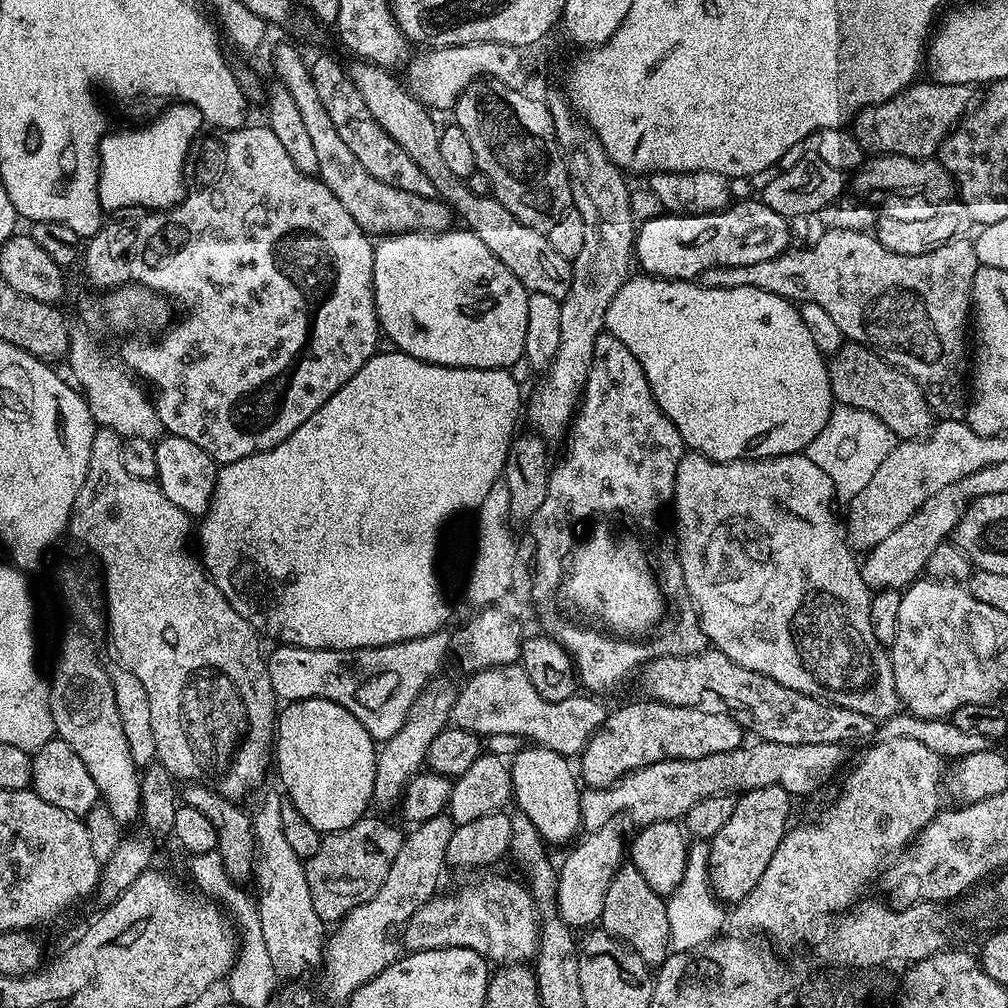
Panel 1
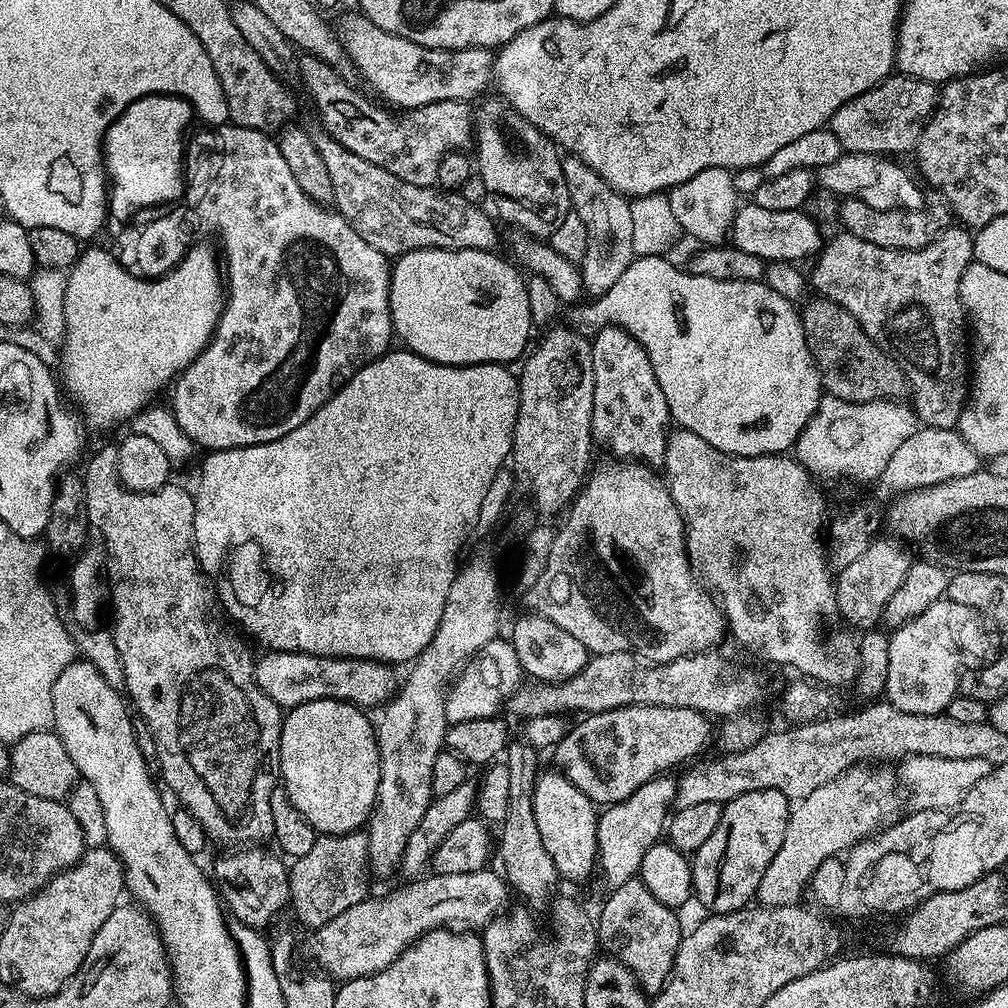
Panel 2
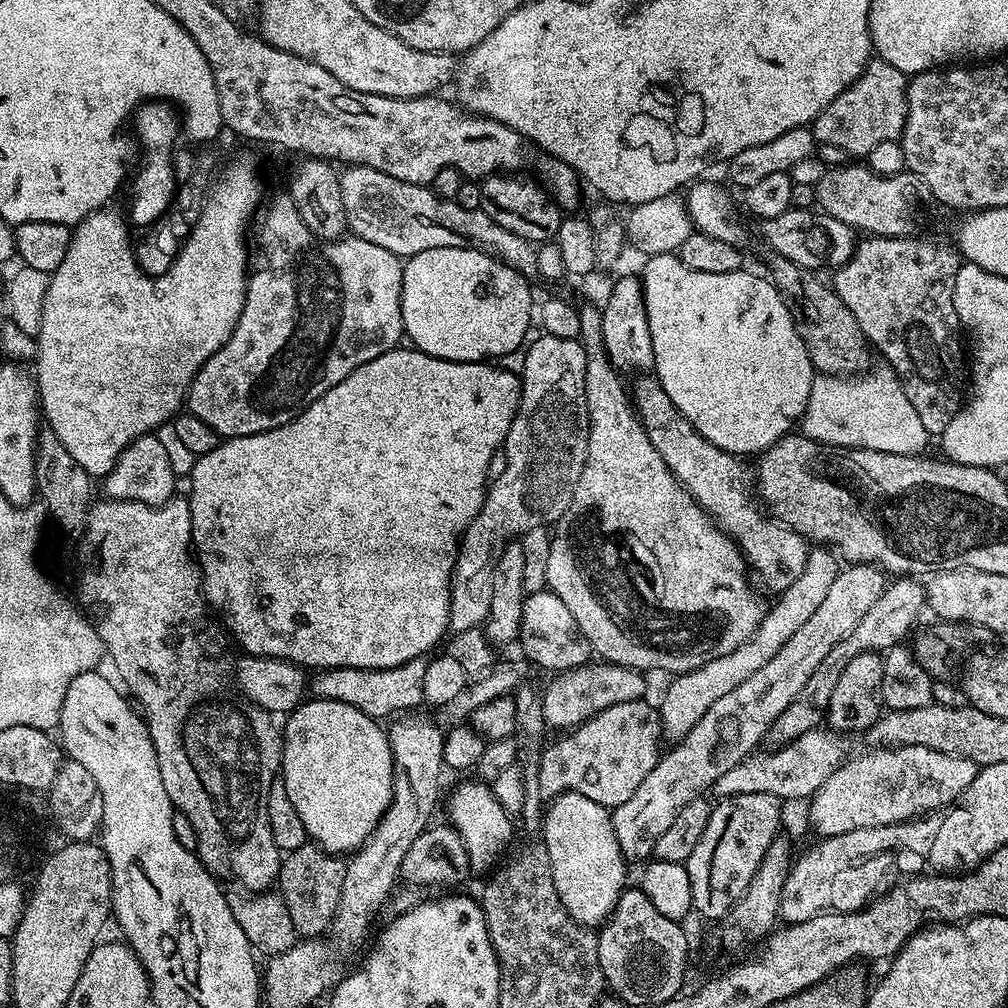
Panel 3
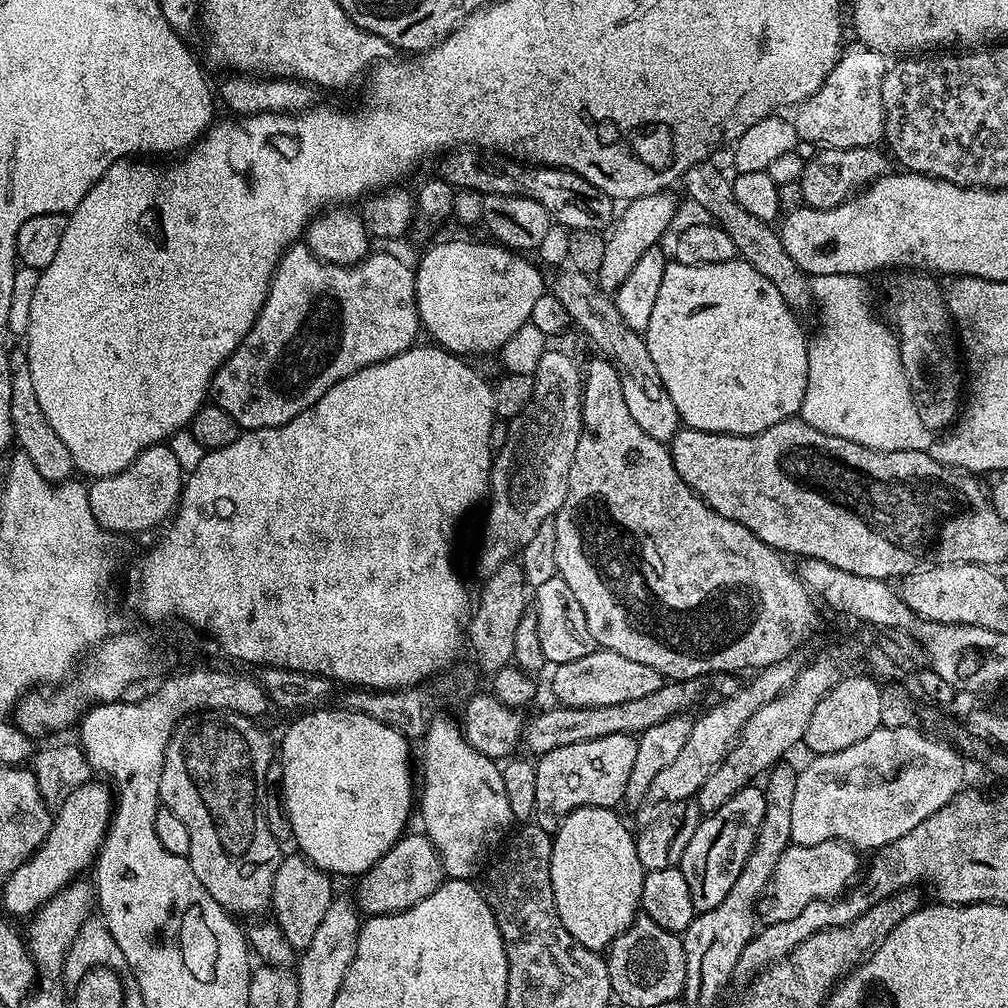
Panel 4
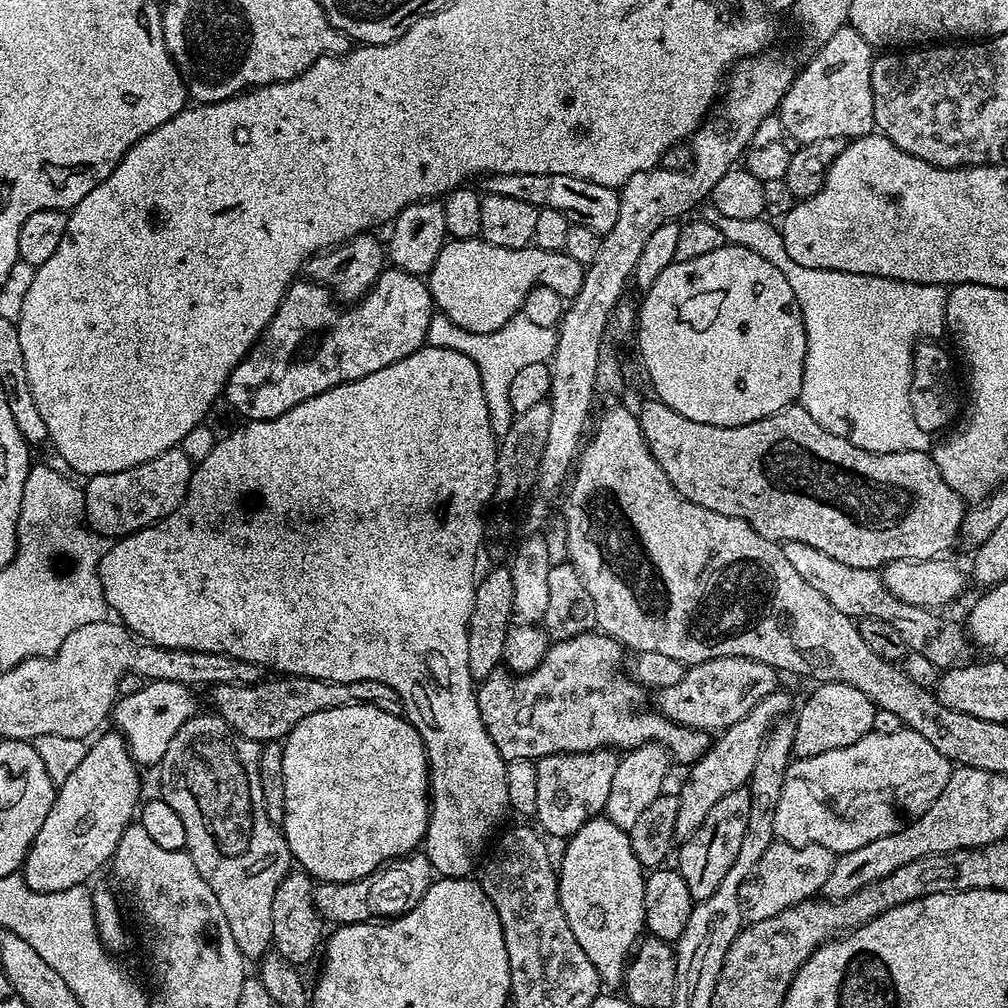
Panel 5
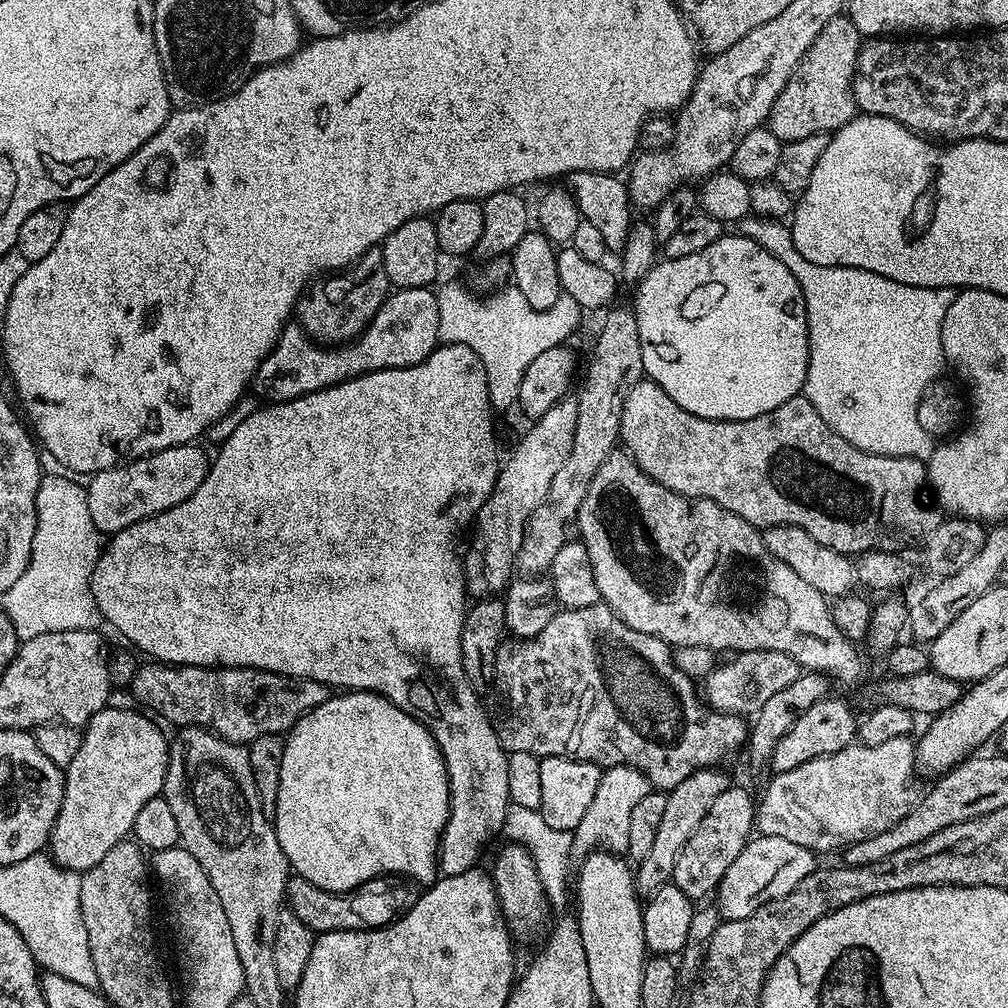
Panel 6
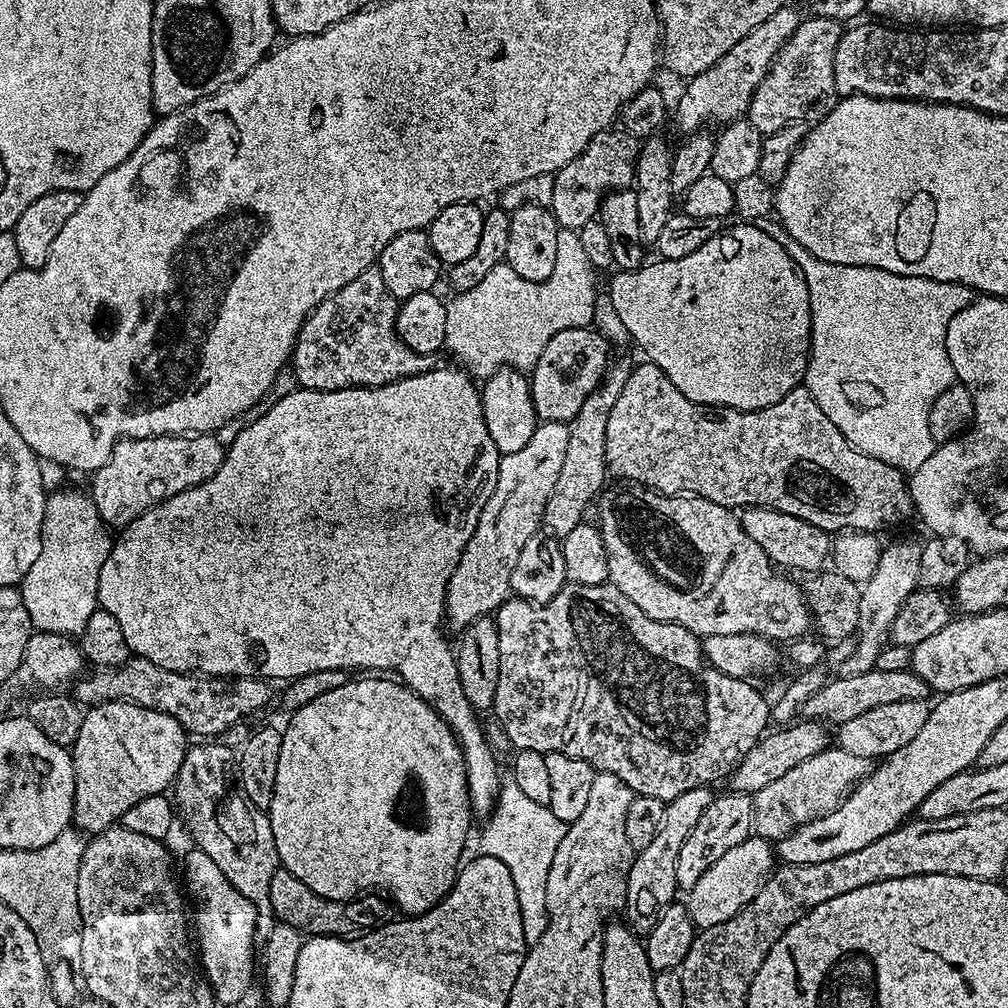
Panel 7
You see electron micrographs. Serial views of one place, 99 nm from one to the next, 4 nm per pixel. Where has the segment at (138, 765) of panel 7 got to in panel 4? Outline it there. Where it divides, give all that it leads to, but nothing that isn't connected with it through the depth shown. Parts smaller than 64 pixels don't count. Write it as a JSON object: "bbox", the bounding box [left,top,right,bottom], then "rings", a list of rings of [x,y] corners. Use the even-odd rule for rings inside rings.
{"bbox":[2,778,114,917],"rings":[[[93,778],[87,784],[78,786],[55,809],[52,825],[38,851],[28,857],[28,861],[2,886],[4,892],[4,908],[9,917],[31,917],[54,894],[72,883],[81,874],[93,867],[100,855],[100,847],[104,844],[104,835],[108,833],[108,825],[112,822],[114,811],[114,792],[107,783]]]}

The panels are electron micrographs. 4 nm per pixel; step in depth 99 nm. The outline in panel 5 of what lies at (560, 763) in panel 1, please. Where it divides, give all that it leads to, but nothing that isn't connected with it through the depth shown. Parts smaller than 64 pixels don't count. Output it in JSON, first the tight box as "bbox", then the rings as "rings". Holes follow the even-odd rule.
{"bbox":[558,818,646,985],"rings":[[[607,818],[588,820],[586,826],[567,837],[564,857],[558,862],[560,905],[578,946],[594,962],[601,985],[623,985],[628,961],[645,931],[645,875],[646,870],[634,858],[627,831]]]}

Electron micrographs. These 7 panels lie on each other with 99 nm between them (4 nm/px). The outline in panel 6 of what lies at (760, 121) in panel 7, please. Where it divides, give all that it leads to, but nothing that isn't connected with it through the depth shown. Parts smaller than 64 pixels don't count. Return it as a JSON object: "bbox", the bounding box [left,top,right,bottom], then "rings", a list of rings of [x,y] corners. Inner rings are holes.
{"bbox":[766,14,861,142],"rings":[[[847,14],[830,18],[830,22],[822,26],[822,34],[818,34],[810,50],[806,50],[768,115],[766,127],[779,140],[787,142],[810,138],[810,134],[823,132],[831,134],[846,126],[846,122],[857,115],[852,79],[861,43],[861,34]]]}

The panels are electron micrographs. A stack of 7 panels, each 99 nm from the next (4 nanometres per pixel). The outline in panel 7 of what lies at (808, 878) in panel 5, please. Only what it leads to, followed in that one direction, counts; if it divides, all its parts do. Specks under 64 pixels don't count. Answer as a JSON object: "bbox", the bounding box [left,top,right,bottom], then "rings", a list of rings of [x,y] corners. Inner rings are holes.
{"bbox":[687,834,774,929],"rings":[[[755,834],[738,842],[738,846],[733,846],[731,850],[726,850],[726,854],[722,854],[722,858],[718,858],[718,862],[714,862],[714,866],[710,866],[710,870],[706,870],[706,874],[702,874],[702,878],[698,878],[698,882],[687,889],[688,913],[697,929],[718,926],[734,918],[738,910],[745,908],[754,898],[754,894],[758,894],[764,881],[772,875],[772,856],[774,860],[773,845]]]}

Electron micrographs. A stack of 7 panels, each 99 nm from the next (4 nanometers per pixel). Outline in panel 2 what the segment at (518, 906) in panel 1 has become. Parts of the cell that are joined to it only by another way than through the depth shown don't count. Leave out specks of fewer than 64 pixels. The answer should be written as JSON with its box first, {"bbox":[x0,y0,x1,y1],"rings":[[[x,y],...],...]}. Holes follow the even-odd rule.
{"bbox":[311,867,510,982],"rings":[[[482,867],[470,874],[428,874],[381,900],[366,898],[350,910],[342,910],[338,918],[330,918],[326,926],[311,933],[315,963],[333,981],[347,982],[386,970],[425,932],[435,928],[483,930],[509,907],[510,888],[505,877],[499,871],[488,871]]]}

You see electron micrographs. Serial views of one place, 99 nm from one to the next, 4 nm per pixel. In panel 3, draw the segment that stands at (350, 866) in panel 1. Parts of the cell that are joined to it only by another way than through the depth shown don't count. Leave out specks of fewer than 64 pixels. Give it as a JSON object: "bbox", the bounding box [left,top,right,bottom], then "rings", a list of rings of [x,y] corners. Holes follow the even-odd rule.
{"bbox":[278,843,345,938],"rings":[[[306,843],[283,857],[278,877],[278,891],[286,902],[286,910],[290,910],[290,919],[294,921],[297,937],[320,938],[331,929],[338,902],[342,898],[344,882],[345,861],[339,855],[324,851],[315,843]]]}

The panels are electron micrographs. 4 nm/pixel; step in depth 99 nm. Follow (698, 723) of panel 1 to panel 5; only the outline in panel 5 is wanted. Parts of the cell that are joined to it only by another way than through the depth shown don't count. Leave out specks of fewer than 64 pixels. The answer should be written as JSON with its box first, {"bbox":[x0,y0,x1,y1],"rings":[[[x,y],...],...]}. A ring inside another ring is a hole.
{"bbox":[534,748,620,838],"rings":[[[607,748],[593,752],[563,752],[543,756],[535,761],[538,770],[538,810],[534,817],[535,823],[549,836],[567,838],[586,826],[588,820],[597,819],[603,813],[606,798],[610,798],[610,786],[619,761],[620,756]]]}

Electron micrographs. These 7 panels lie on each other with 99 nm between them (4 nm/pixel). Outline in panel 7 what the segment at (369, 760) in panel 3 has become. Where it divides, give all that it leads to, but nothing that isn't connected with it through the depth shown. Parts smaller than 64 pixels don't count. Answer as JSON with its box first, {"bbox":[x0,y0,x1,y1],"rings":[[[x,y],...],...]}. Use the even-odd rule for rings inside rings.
{"bbox":[266,674,474,916],"rings":[[[380,674],[361,676],[364,676],[361,680],[350,678],[342,686],[334,686],[334,690],[326,690],[326,694],[318,694],[318,698],[314,698],[314,702],[306,702],[306,706],[295,709],[291,713],[292,717],[289,718],[288,725],[283,725],[282,751],[278,754],[278,778],[274,778],[274,798],[266,810],[270,818],[270,826],[274,830],[274,846],[278,846],[278,858],[283,868],[290,870],[290,874],[294,874],[294,878],[306,882],[306,886],[310,886],[310,890],[314,890],[314,894],[322,894],[322,898],[354,900],[361,894],[379,890],[390,897],[391,903],[399,911],[400,908],[404,911],[401,913],[408,916],[421,916],[423,912],[430,911],[454,886],[456,874],[460,871],[462,861],[465,859],[464,843],[468,840],[468,831],[472,828],[474,813],[468,793],[468,771],[464,765],[464,751],[460,749],[460,743],[456,740],[456,735],[450,730],[448,723],[421,696],[411,692],[406,684],[401,684],[399,679],[385,678]],[[386,752],[390,752],[390,754],[392,752],[422,754],[422,784],[424,784],[426,800],[430,802],[430,816],[428,816],[426,828],[422,828],[422,830],[400,828],[390,818],[388,806],[394,800],[394,796],[390,796],[390,770],[400,762],[394,762],[392,766],[382,764],[382,758],[386,756]]]}

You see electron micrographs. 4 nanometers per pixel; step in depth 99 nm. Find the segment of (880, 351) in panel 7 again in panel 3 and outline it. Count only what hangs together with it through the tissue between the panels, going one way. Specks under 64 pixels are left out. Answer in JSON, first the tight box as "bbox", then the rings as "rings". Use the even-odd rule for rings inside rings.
{"bbox":[802,366,930,456],"rings":[[[887,366],[875,368],[855,376],[813,375],[810,398],[802,417],[803,435],[814,442],[843,448],[865,448],[903,456],[923,453],[930,434],[922,426],[918,410],[910,406],[899,376]]]}

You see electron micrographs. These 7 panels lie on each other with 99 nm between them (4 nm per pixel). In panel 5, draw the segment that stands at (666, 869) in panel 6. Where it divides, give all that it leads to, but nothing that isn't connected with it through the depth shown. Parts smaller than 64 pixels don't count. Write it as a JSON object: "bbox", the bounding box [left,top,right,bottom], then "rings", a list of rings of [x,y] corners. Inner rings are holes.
{"bbox":[674,690,793,842],"rings":[[[783,690],[766,694],[746,718],[734,722],[734,726],[724,729],[709,743],[708,752],[687,769],[688,777],[684,785],[678,789],[678,822],[674,822],[674,834],[677,841],[683,842],[694,834],[702,822],[706,822],[706,814],[714,810],[718,798],[730,794],[730,790],[738,790],[749,783],[754,773],[755,763],[758,762],[759,752],[763,750],[764,740],[772,729],[777,718],[787,717],[793,711],[792,696]]]}

